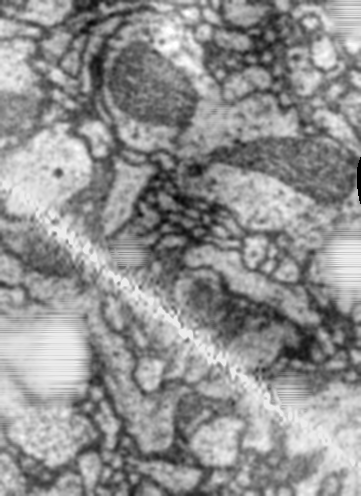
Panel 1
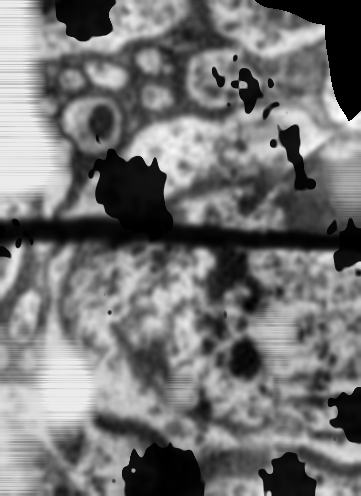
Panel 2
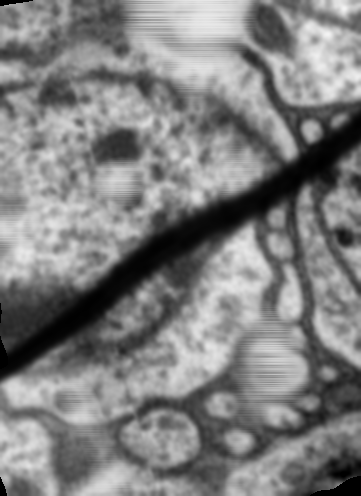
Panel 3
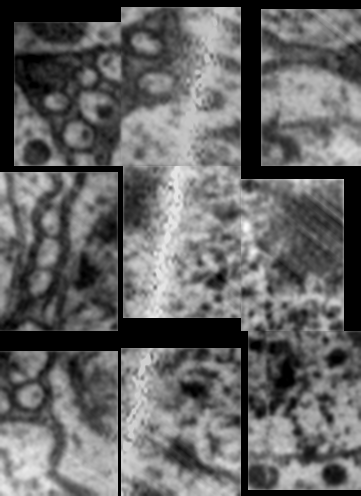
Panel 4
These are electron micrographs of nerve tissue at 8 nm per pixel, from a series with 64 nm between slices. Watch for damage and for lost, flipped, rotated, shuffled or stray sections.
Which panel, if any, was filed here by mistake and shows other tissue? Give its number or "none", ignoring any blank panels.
1

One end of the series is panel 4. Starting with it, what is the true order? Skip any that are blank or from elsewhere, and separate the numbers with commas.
4, 3, 2

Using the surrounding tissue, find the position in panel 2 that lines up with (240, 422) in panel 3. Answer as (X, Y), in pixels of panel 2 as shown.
(139, 77)

